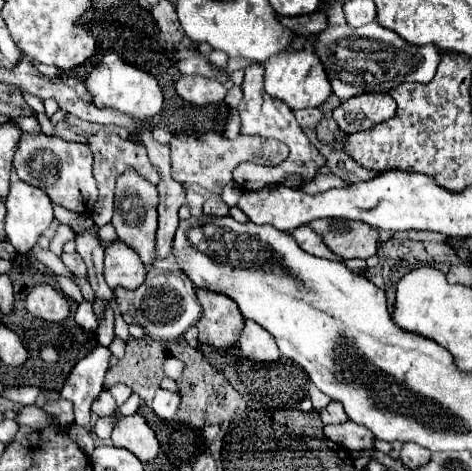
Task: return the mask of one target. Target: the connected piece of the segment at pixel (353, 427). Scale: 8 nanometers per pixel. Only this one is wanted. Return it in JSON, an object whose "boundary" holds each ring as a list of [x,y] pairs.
{"boundary":[[[346,421],[344,425],[326,425],[324,433],[330,441],[342,445],[344,449],[372,449],[374,435],[354,421]]]}

